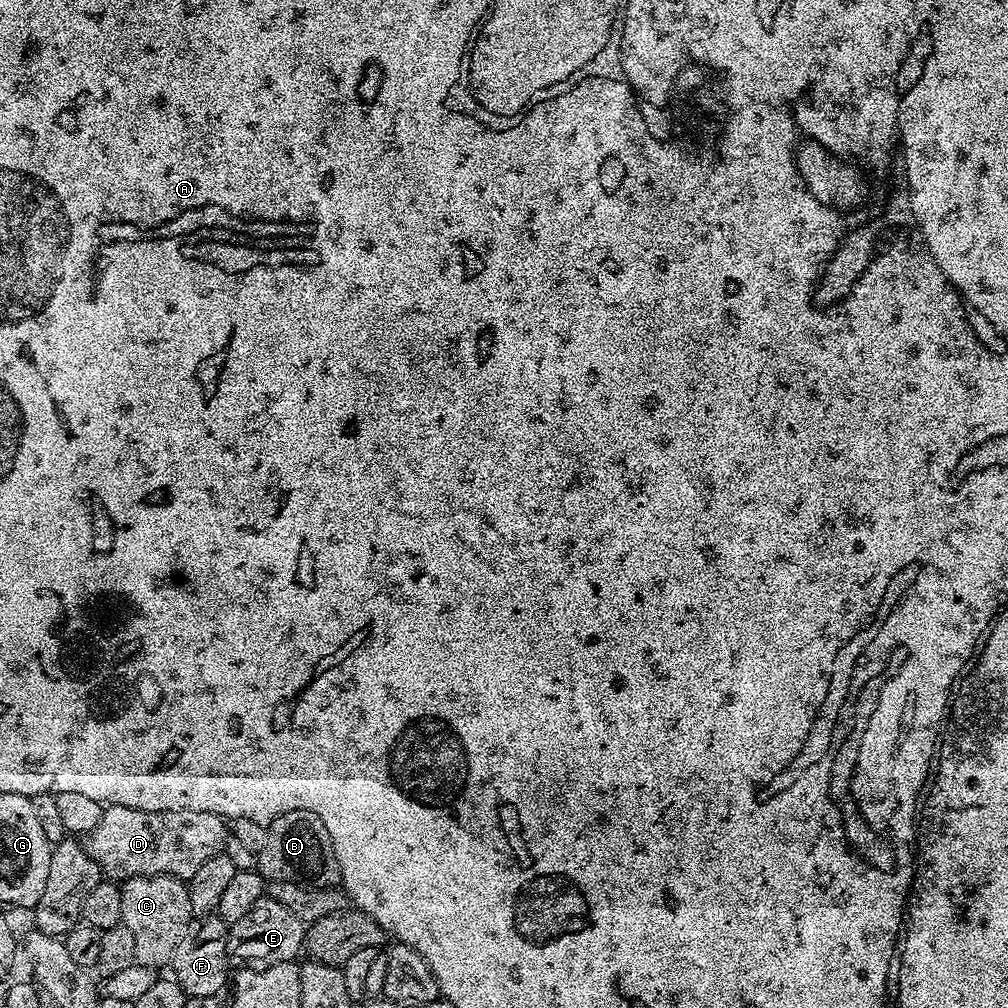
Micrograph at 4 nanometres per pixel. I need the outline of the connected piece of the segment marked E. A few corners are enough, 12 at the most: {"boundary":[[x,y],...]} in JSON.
{"boundary":[[262,899],[228,930],[233,969],[291,964],[306,925]]}

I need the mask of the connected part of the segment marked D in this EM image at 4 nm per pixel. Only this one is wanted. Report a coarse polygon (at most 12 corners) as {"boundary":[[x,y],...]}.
{"boundary":[[107,805],[86,847],[109,881],[187,881],[224,817]]}

